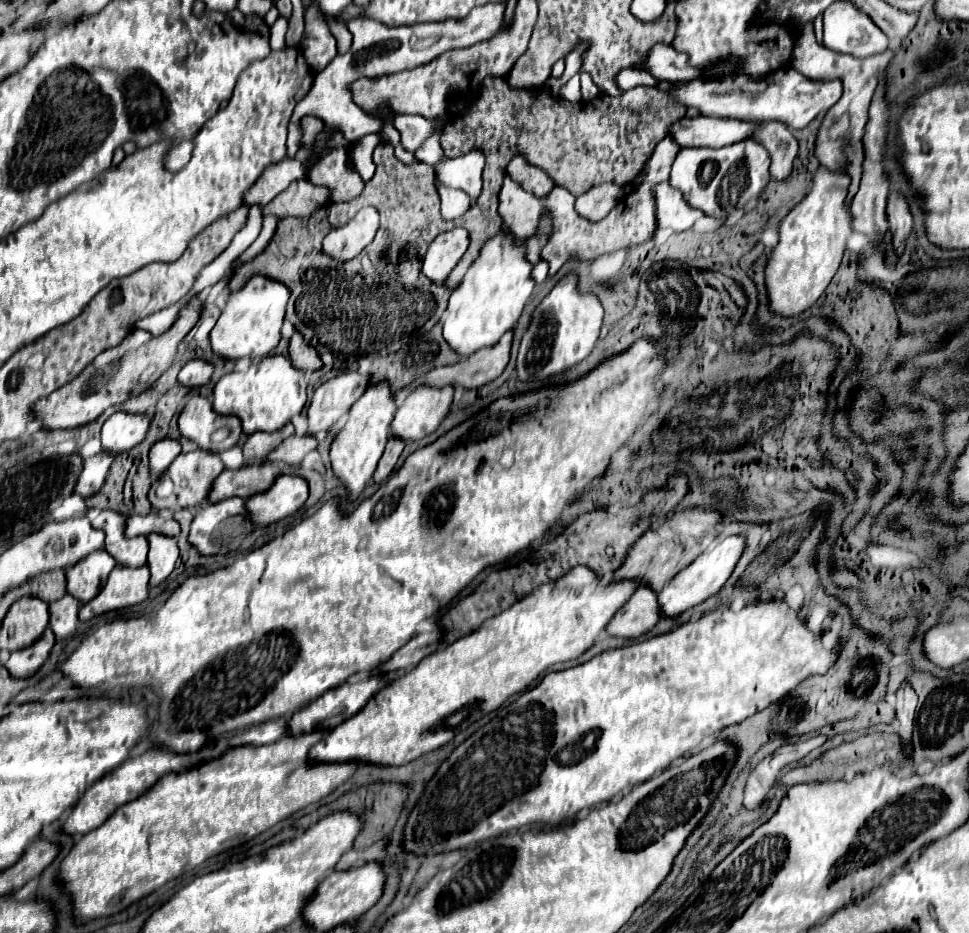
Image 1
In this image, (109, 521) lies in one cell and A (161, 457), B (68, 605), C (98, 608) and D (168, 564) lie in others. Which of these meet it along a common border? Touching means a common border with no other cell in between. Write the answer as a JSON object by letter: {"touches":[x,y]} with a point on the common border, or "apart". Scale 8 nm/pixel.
{"A":"apart","B":"apart","C":{"touches":[130,567]},"D":{"touches":[147,550]}}

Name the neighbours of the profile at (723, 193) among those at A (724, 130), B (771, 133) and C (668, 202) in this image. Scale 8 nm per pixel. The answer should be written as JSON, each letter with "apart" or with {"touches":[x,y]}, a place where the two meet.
{"A":{"touches":[715,147]},"B":{"touches":[767,152]},"C":{"touches":[684,198]}}

